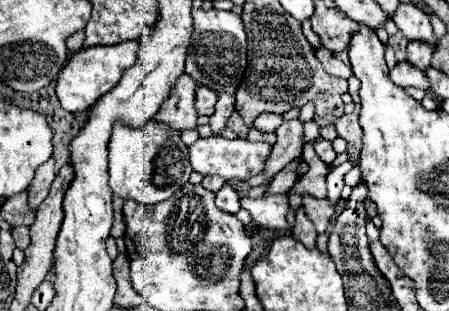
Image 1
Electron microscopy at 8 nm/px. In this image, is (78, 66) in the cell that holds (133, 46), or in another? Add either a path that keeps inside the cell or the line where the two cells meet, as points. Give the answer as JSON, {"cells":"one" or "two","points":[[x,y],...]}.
{"cells":"one","points":[[100,71]]}

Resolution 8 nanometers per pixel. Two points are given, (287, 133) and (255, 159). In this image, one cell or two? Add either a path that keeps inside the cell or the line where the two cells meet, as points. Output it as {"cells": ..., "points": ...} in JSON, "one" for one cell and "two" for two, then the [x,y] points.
{"cells":"two","points":[[246,184],[249,179],[264,171],[266,160],[271,152],[271,145]]}

